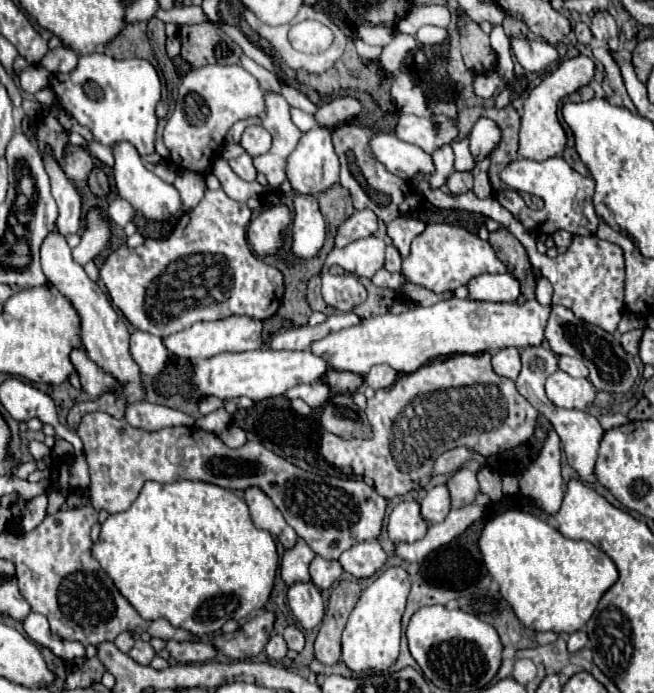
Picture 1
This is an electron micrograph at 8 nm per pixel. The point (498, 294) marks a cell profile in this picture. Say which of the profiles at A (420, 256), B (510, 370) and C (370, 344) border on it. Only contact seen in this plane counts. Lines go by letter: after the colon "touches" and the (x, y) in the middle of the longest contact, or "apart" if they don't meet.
A: touches (485, 273)
B: apart
C: touches (493, 301)

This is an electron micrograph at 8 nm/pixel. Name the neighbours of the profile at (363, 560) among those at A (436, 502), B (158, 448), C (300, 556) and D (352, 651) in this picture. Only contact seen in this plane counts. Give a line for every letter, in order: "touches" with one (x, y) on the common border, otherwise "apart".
A: apart
B: touches (355, 544)
C: apart
D: touches (377, 573)

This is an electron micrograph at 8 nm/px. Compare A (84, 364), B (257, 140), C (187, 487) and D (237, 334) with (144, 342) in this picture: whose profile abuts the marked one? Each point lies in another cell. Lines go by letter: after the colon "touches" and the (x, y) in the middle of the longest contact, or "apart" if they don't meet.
A: apart
B: apart
C: apart
D: touches (166, 347)

